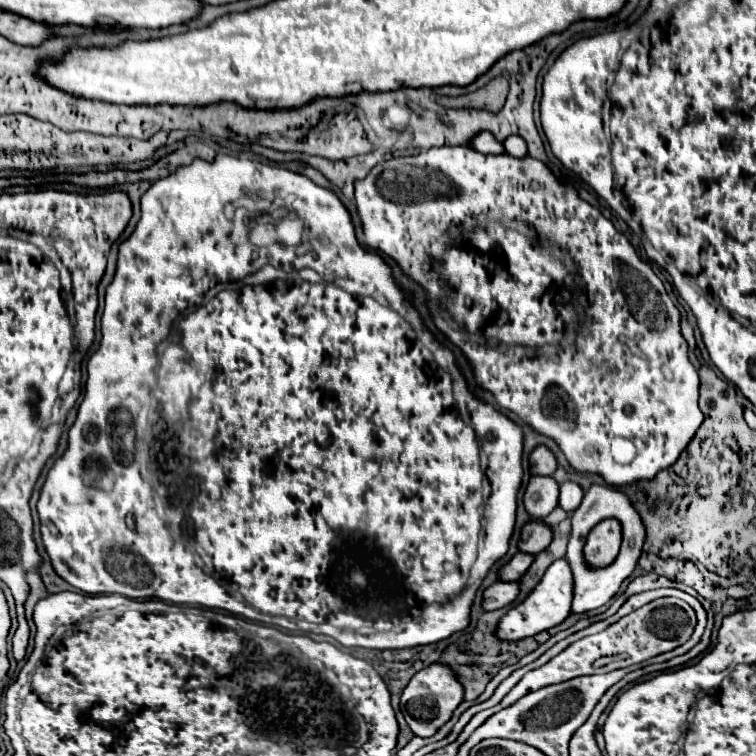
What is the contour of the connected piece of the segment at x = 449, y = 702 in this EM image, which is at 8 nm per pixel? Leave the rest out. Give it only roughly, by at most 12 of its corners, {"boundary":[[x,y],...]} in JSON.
{"boundary":[[444,664],[420,670],[400,710],[410,730],[430,738],[464,688]]}

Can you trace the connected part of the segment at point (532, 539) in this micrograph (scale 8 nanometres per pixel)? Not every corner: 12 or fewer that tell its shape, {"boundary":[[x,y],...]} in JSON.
{"boundary":[[526,522],[518,550],[536,556],[552,542],[552,532],[540,522]]}

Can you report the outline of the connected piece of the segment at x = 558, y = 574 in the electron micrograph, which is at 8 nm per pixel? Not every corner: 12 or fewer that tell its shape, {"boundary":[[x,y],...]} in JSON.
{"boundary":[[564,560],[498,622],[500,640],[522,640],[564,622],[572,572]]}

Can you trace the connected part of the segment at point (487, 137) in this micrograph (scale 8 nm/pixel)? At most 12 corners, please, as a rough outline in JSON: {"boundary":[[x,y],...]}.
{"boundary":[[488,130],[472,136],[468,146],[484,154],[504,154]]}

